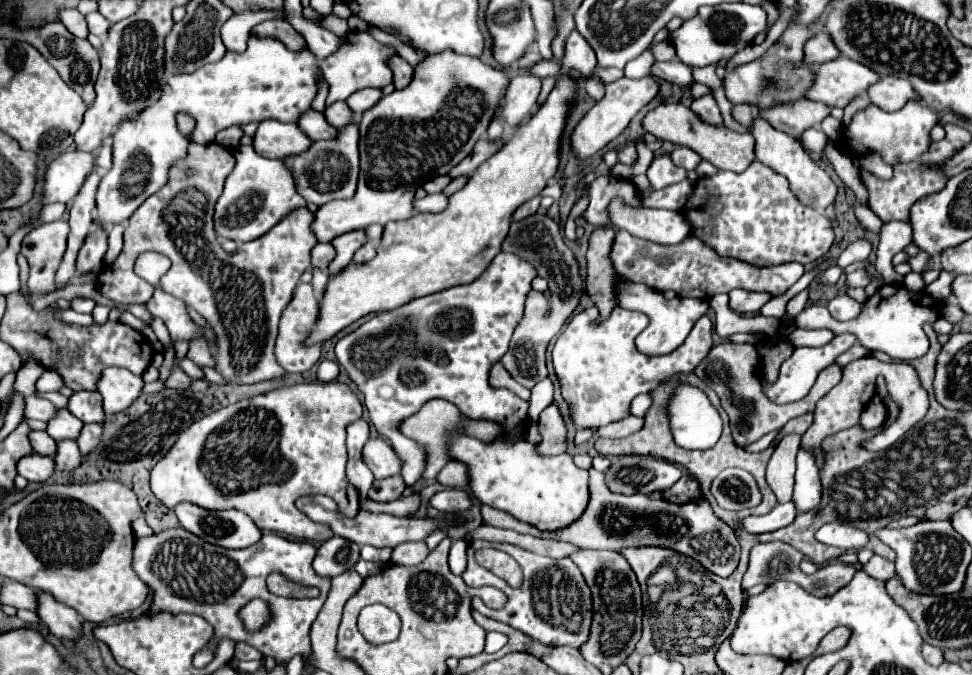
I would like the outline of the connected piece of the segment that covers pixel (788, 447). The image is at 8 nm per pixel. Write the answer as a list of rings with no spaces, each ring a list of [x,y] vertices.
[[[795,434],[785,436],[777,444],[767,464],[767,484],[775,492],[779,502],[789,502],[793,494],[793,482],[795,482],[793,476],[795,476],[795,458],[799,452],[799,440],[801,436]]]

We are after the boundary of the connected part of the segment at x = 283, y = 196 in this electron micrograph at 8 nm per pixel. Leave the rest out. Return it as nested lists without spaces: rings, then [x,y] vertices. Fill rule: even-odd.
[[[237,146],[233,156],[235,168],[227,176],[223,194],[215,204],[213,226],[219,236],[241,244],[263,236],[267,230],[271,230],[271,226],[279,222],[279,218],[291,212],[291,208],[305,206],[305,200],[295,192],[293,178],[287,168],[283,168],[281,160],[257,156],[251,146]]]

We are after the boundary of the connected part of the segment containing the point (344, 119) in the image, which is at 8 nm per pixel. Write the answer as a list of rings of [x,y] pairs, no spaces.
[[[335,102],[335,104],[327,106],[323,114],[325,114],[327,122],[329,122],[331,126],[335,126],[335,128],[343,128],[345,124],[353,122],[353,114],[351,114],[351,110],[347,108],[345,102]]]

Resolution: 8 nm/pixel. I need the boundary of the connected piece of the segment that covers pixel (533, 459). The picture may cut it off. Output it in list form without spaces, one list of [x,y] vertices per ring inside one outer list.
[[[497,254],[487,270],[469,284],[459,284],[431,296],[423,296],[419,300],[411,300],[403,308],[395,312],[383,312],[373,316],[369,322],[359,326],[355,332],[341,338],[335,346],[337,362],[347,370],[349,378],[359,386],[365,396],[365,406],[369,410],[369,418],[377,428],[379,436],[387,438],[395,452],[399,454],[403,466],[401,476],[407,486],[413,486],[423,468],[421,454],[407,454],[407,438],[401,432],[403,420],[421,410],[427,400],[443,398],[459,408],[465,418],[471,420],[491,420],[499,424],[501,434],[493,442],[483,442],[475,436],[467,436],[463,432],[453,432],[449,438],[449,456],[467,466],[469,490],[471,496],[491,508],[505,510],[515,518],[539,528],[539,530],[557,530],[569,526],[577,520],[589,500],[587,490],[587,470],[581,470],[573,464],[571,456],[543,456],[537,452],[535,444],[525,440],[525,424],[529,402],[521,400],[507,388],[493,388],[489,380],[489,370],[497,364],[503,354],[509,350],[509,340],[513,336],[515,326],[521,322],[523,304],[531,290],[531,280],[537,276],[535,268],[513,254]]]

